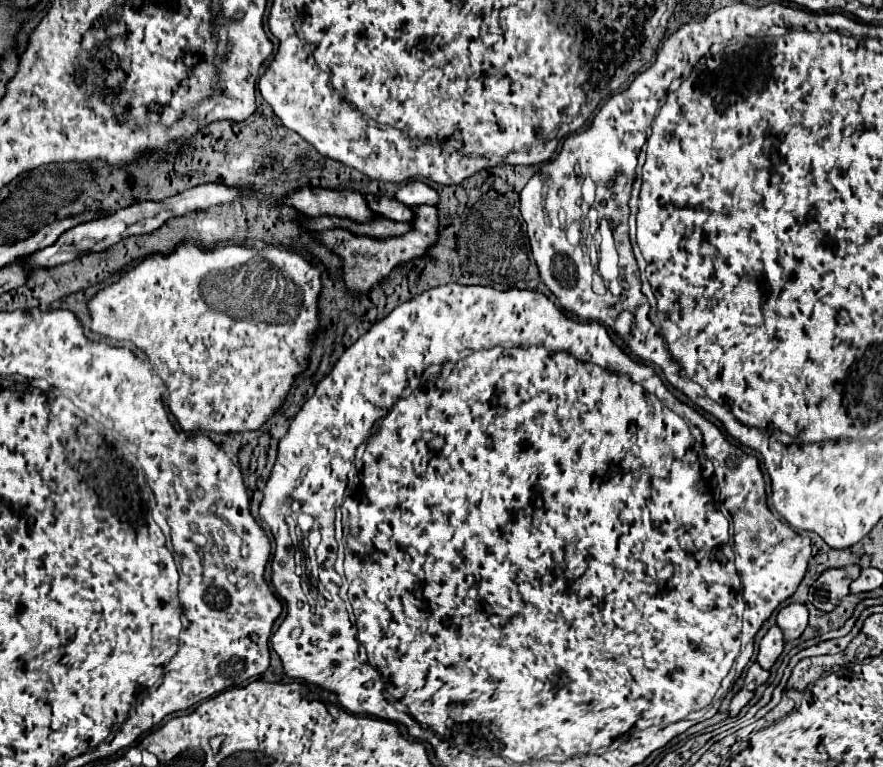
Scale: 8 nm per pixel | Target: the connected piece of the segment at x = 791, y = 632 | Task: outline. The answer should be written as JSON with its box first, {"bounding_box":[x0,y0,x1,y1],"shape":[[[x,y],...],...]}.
{"bounding_box":[778,603,808,641],"shape":[[[790,603],[788,607],[780,609],[778,625],[784,629],[786,641],[800,637],[808,625],[808,607],[802,603]]]}

